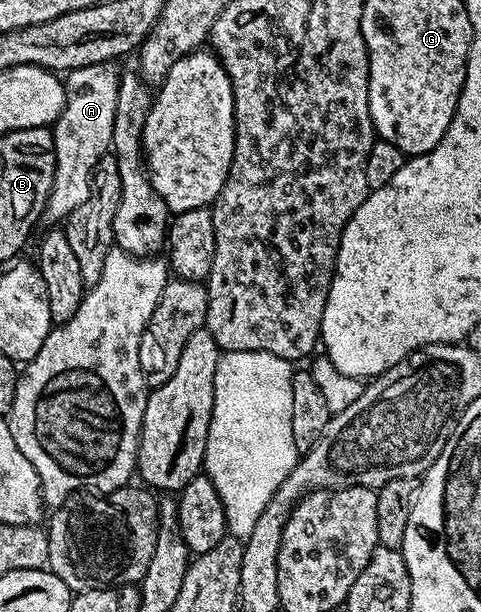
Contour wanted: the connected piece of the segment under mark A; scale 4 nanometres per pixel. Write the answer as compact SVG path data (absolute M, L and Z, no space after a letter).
M112 61L99 62L91 64L87 68L75 68L64 75L65 107L61 109L60 116L51 127L53 151L55 152L55 176L43 215L46 223L48 221L49 224L64 223L69 214L75 212L75 208L79 208L79 204L83 204L83 200L87 200L87 196L91 192L91 176L95 164L99 164L103 155L110 153L113 145L113 129L115 128L115 104L119 100L119 80L122 75L122 71L116 70L114 66L116 65Z

